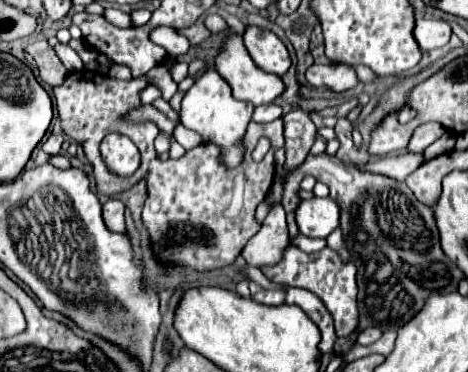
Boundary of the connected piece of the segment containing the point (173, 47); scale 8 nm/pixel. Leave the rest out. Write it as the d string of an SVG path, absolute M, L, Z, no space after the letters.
M166 26L152 30L152 32L150 32L150 38L152 38L152 42L160 44L162 48L166 48L166 52L168 52L172 58L178 58L178 56L182 56L182 54L188 54L188 50L190 50L188 38L182 36L182 34L178 34L178 32L172 30L172 28L166 28Z

